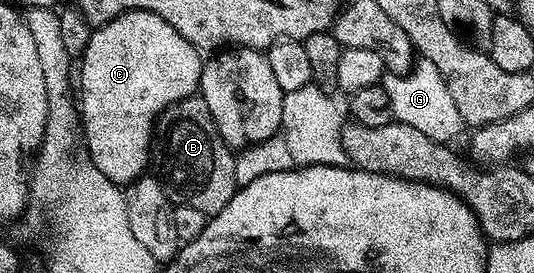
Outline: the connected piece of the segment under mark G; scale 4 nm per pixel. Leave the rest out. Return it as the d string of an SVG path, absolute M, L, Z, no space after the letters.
M419 57L416 58L415 66L406 75L388 74L382 80L381 86L385 93L389 93L389 105L392 116L398 122L405 125L413 125L425 137L433 137L433 141L450 144L451 139L459 135L459 130L464 130L465 124L457 104L449 94L449 85L445 85L443 75L433 65L433 61Z

